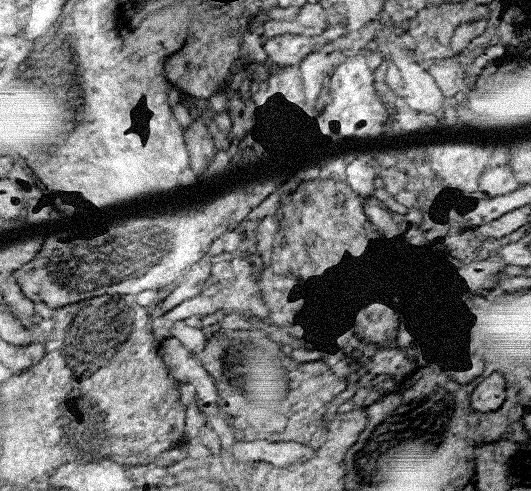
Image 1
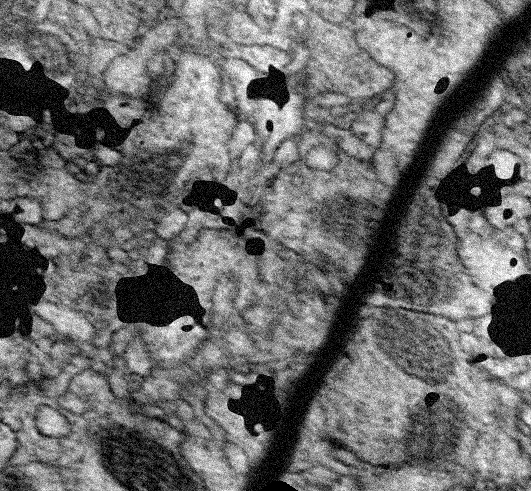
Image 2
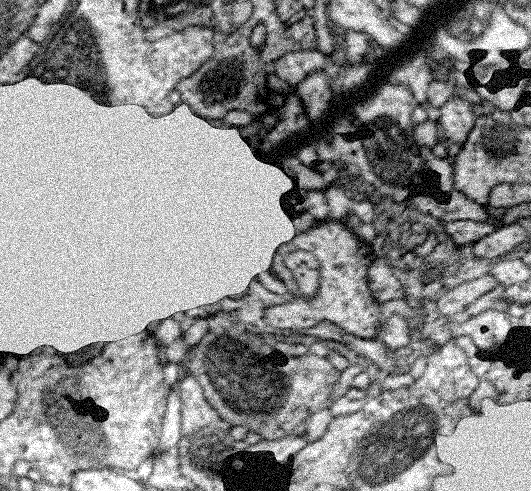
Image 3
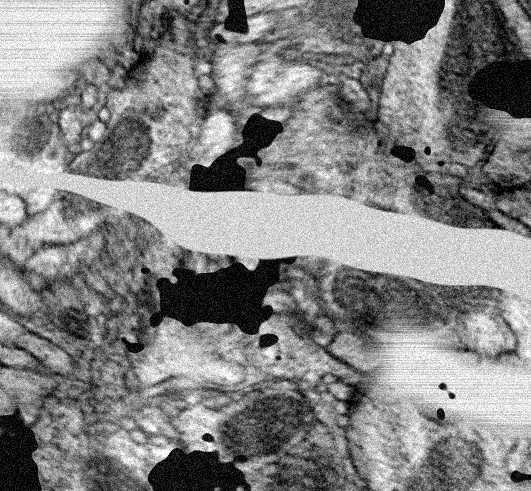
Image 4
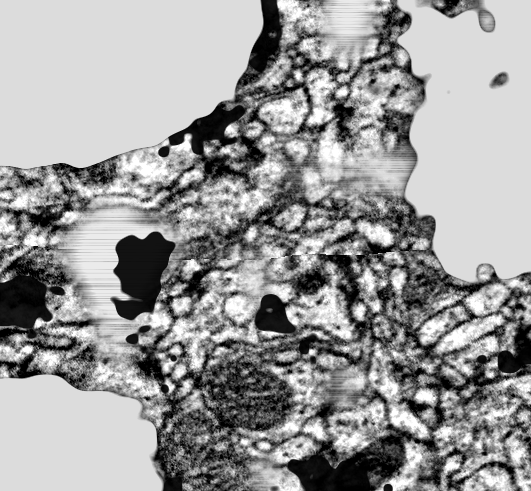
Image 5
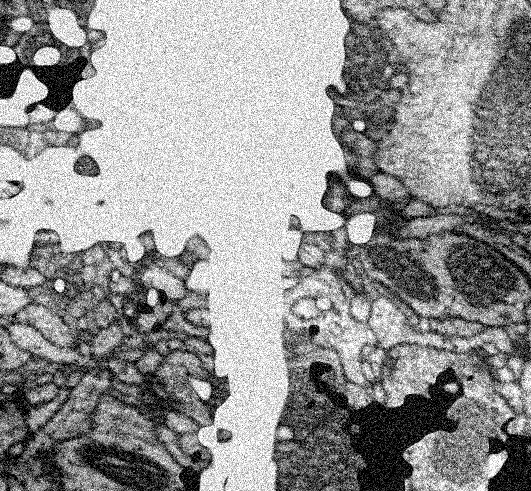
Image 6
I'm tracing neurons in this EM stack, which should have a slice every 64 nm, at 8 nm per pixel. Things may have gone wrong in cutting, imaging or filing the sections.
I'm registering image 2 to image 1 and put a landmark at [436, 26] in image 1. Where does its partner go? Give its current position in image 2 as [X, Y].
[111, 11]

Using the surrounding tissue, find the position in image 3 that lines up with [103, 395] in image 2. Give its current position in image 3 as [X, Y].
[433, 368]

